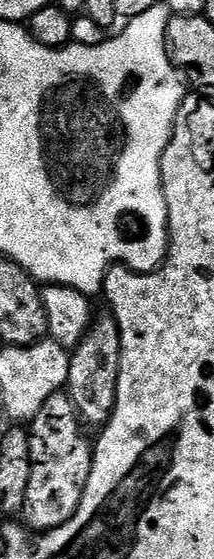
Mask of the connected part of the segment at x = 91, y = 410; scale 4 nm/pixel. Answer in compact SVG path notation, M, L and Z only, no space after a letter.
M108 310L98 311L94 315L93 323L89 325L88 334L76 348L72 349L69 357L67 391L71 402L77 407L77 413L86 425L103 426L111 418L117 397L120 361L121 335L117 319Z

